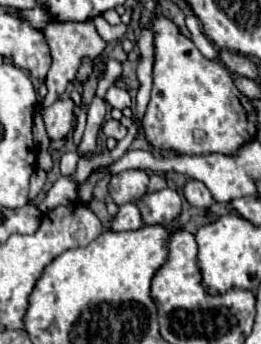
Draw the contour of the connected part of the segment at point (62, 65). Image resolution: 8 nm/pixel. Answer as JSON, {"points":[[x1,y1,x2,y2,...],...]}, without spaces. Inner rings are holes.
{"points":[[89,19,89,21,53,21,49,23,45,29,43,29,45,37,47,37,47,43,49,43,49,49,51,49,51,57,53,57,53,65,47,73,47,79,45,79,45,85,49,89,47,97,43,99,41,103,41,109,49,107,51,103,55,103,65,91,67,91,67,85,75,79,75,73,79,69,79,63,83,57,97,57,105,51,105,41,101,39,101,35,97,33,97,27,95,27,95,21]]}

